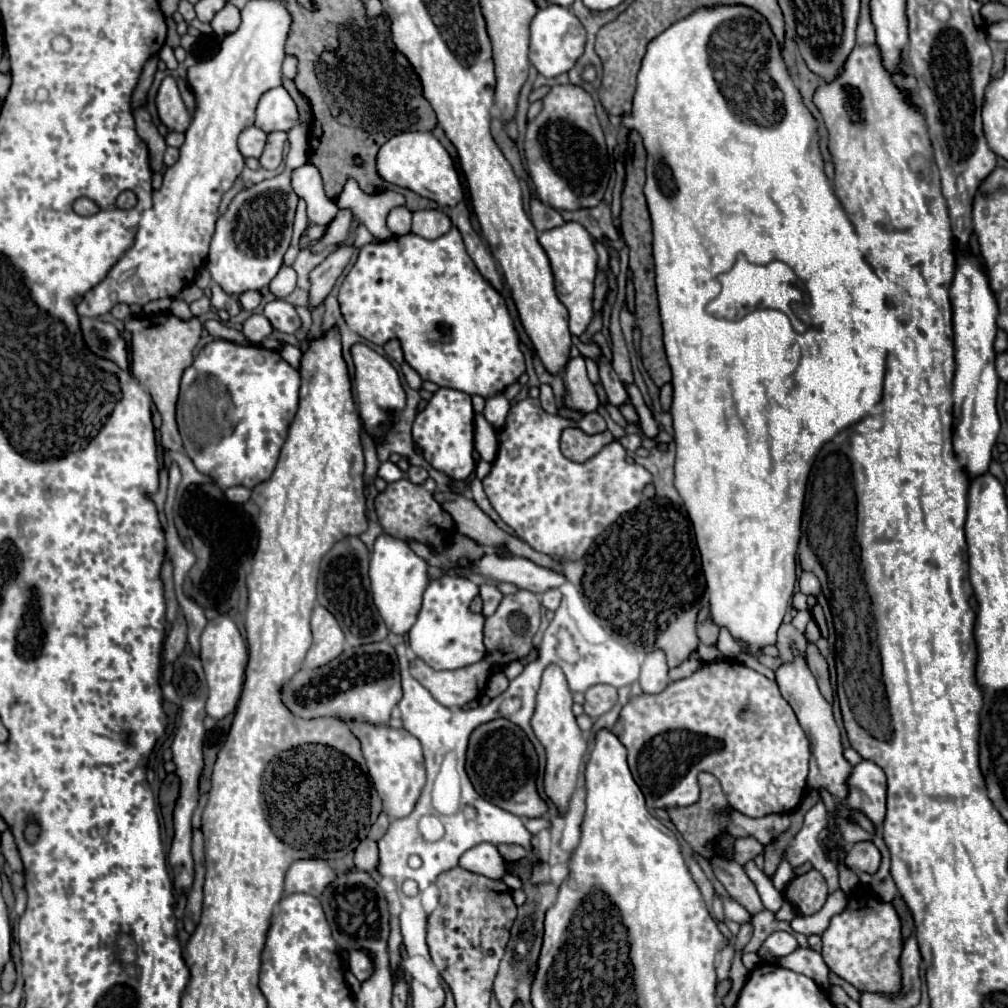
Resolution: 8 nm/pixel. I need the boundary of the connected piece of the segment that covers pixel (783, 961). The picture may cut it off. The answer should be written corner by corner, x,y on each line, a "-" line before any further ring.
797,947
793,953
781,957
779,965
785,967
785,969
791,969
795,973
803,973
803,975
811,977
823,989
829,987
829,983
827,983
829,967
825,965
823,957
817,951
809,949
809,947
807,949
805,947

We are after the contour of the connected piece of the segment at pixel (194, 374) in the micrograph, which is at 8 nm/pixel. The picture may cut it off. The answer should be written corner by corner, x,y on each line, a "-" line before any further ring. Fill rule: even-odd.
225,339
211,341
181,377
177,425
183,449
195,467
219,487
243,485
253,489
269,479
275,469
279,449
297,411
297,397
299,371
283,361
277,351
-
223,435
231,435
231,439
223,439

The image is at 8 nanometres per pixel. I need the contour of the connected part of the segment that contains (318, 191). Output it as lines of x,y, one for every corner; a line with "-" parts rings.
305,163
303,167
295,169
291,185
293,185
295,193
301,199
305,199
307,217
309,217
311,223
327,225
327,223
331,223
331,219
335,219
339,209
337,209
337,205
331,199
327,199
317,167

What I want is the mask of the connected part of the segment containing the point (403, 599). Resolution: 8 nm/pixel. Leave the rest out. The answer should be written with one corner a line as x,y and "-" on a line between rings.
381,535
375,541
375,549
371,553
371,563
369,563
369,577
371,577
371,593
373,593
373,603
387,623
387,629
397,635
405,635
421,609
421,595
429,583
427,579
427,563
417,557
411,547
399,539

